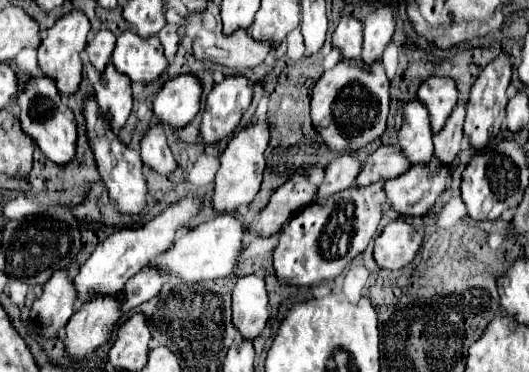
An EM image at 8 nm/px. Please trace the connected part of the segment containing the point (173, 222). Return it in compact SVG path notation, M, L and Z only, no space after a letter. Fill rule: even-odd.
M184 198L178 204L170 204L160 216L156 216L146 226L134 228L134 230L130 230L130 228L116 230L104 242L100 242L96 246L96 250L88 256L88 260L80 266L78 274L72 278L74 288L78 292L76 302L74 302L76 304L76 310L82 304L86 304L86 302L92 300L92 292L96 296L116 296L118 290L122 290L122 286L126 284L126 280L144 268L146 260L150 262L152 258L160 256L162 252L166 252L172 246L178 228L180 226L186 226L188 220L192 220L198 214L198 210L200 210L198 200Z

